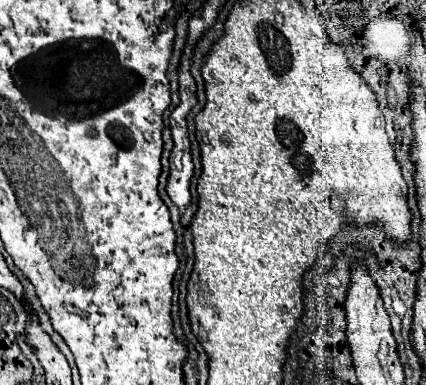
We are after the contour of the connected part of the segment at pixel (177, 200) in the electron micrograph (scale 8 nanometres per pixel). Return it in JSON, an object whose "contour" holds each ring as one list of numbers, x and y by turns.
{"contour":[[186,152,182,156,182,170,180,172,170,172,168,176,168,184,166,184,166,194,170,196,170,200,178,206,184,208,190,202,190,178,192,178,194,166,190,160,190,152]]}

